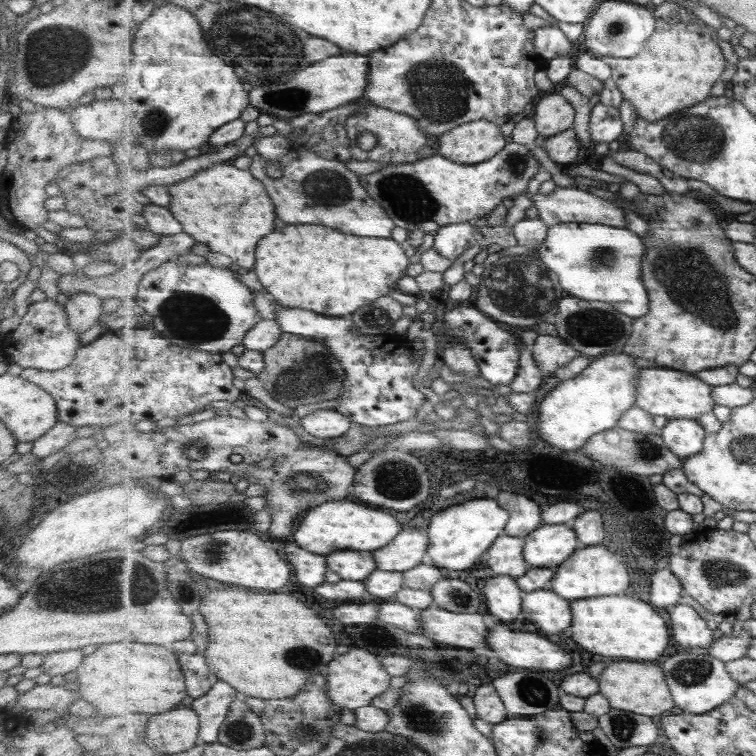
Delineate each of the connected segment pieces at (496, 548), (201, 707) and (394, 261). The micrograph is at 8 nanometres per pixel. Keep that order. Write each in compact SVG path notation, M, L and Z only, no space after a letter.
M502 534L487 554L487 570L495 570L495 574L505 574L518 579L527 574L531 567L523 556L526 540L518 536Z
M220 680L205 695L196 698L189 704L200 716L200 741L217 743L226 718L230 715L231 705L242 698L238 689L233 688L227 681Z
M299 224L285 226L263 238L253 271L275 300L281 300L281 306L305 308L325 316L345 316L397 290L397 282L407 275L411 264L409 253L409 248L393 237L347 236L327 226Z

